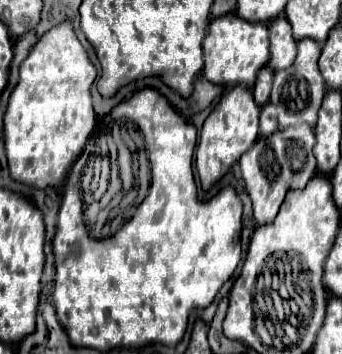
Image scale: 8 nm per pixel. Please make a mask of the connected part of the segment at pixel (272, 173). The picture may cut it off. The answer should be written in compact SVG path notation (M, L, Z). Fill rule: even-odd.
M285 129L281 133L275 133L273 137L259 139L245 157L241 157L241 175L245 183L245 191L251 197L253 203L253 217L259 225L271 223L285 199L285 195L293 189L303 189L309 179L317 175L317 165L315 165L315 155L313 155L313 145L315 145L315 133L313 129Z

